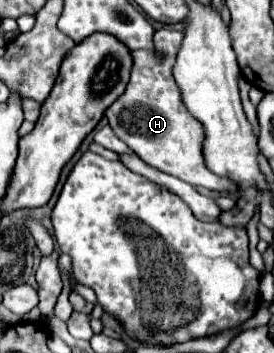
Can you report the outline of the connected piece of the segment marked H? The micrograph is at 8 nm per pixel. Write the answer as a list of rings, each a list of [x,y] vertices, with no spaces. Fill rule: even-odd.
[[[161,28],[155,32],[153,50],[135,50],[133,52],[133,72],[127,84],[127,90],[105,110],[109,126],[113,132],[147,164],[153,168],[177,176],[183,182],[193,186],[203,186],[207,190],[235,190],[237,186],[213,174],[203,160],[203,128],[201,122],[193,120],[187,108],[181,102],[181,92],[173,80],[173,64],[177,50],[181,46],[183,32]],[[157,50],[161,56],[157,56]]]

